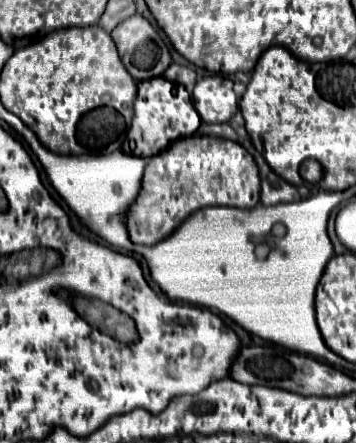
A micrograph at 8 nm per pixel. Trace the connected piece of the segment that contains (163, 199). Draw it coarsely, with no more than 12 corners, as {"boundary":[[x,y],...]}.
{"boundary":[[177,140],[147,160],[127,212],[153,246],[205,206],[253,208],[261,182],[245,148]]}

